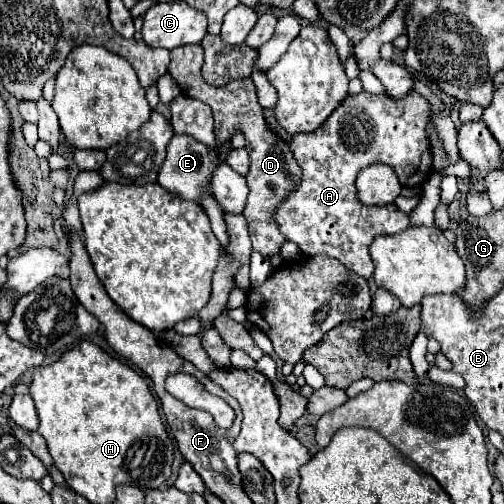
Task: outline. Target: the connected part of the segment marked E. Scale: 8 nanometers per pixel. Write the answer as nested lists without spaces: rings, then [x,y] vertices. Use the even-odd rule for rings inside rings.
[[[174,135],[166,149],[166,159],[158,171],[158,183],[172,195],[178,195],[178,197],[190,199],[190,201],[198,201],[198,197],[202,195],[202,187],[210,185],[210,177],[212,177],[212,171],[216,169],[216,165],[218,165],[218,155],[210,153],[194,137]]]

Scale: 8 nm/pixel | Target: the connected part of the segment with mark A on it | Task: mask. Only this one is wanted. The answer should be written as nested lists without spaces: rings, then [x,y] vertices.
[[[416,91],[408,93],[410,97],[394,99],[388,95],[374,95],[374,93],[356,93],[346,97],[334,113],[314,131],[314,133],[298,133],[292,135],[290,151],[294,153],[294,159],[298,161],[302,169],[302,179],[296,185],[296,189],[276,207],[274,221],[280,229],[280,233],[286,237],[286,241],[292,241],[300,247],[300,251],[318,255],[326,253],[340,263],[344,263],[350,271],[358,273],[364,279],[370,279],[374,273],[372,259],[368,255],[368,247],[378,235],[394,235],[402,229],[410,227],[410,217],[402,213],[396,205],[362,205],[356,197],[356,175],[360,169],[372,163],[384,163],[390,165],[396,175],[400,177],[402,185],[422,185],[432,175],[432,147],[426,135],[426,125],[430,119],[430,103]]]

